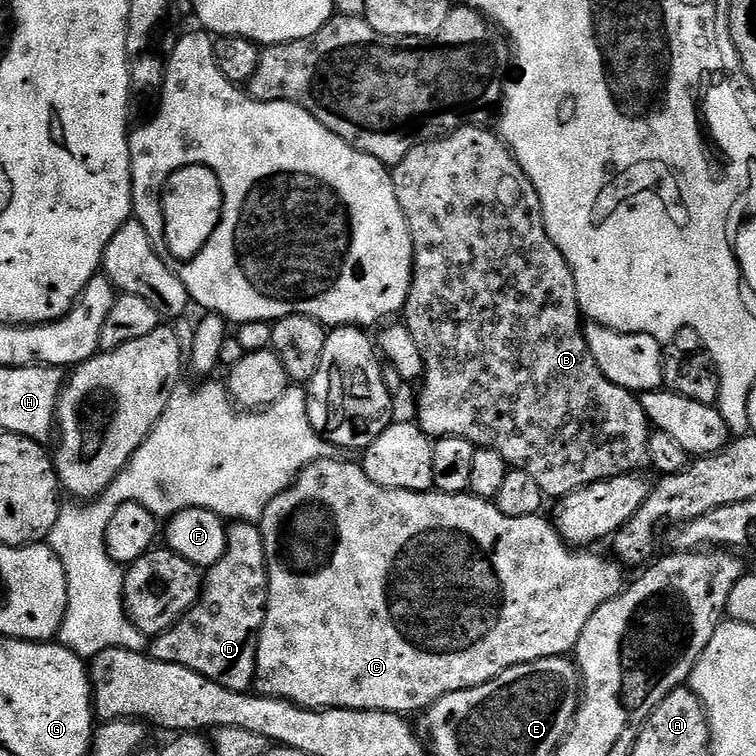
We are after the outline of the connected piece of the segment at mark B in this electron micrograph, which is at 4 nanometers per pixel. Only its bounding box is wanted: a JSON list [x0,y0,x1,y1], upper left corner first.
[391,126,650,498]

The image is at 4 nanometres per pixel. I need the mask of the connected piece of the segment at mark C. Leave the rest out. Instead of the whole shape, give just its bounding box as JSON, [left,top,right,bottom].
[254,458,626,714]

